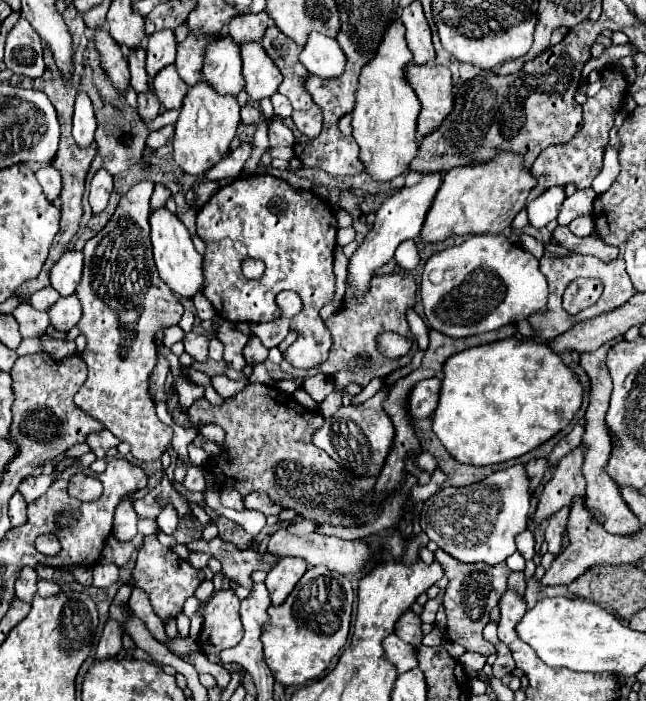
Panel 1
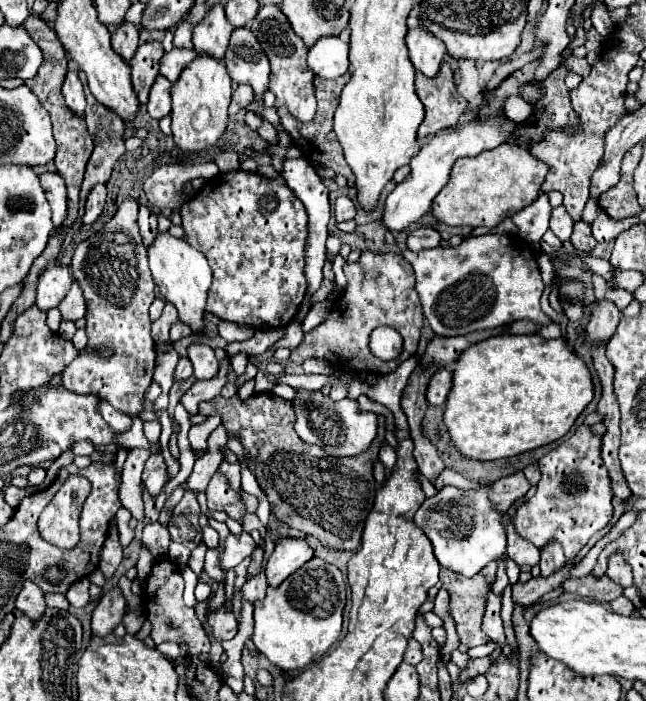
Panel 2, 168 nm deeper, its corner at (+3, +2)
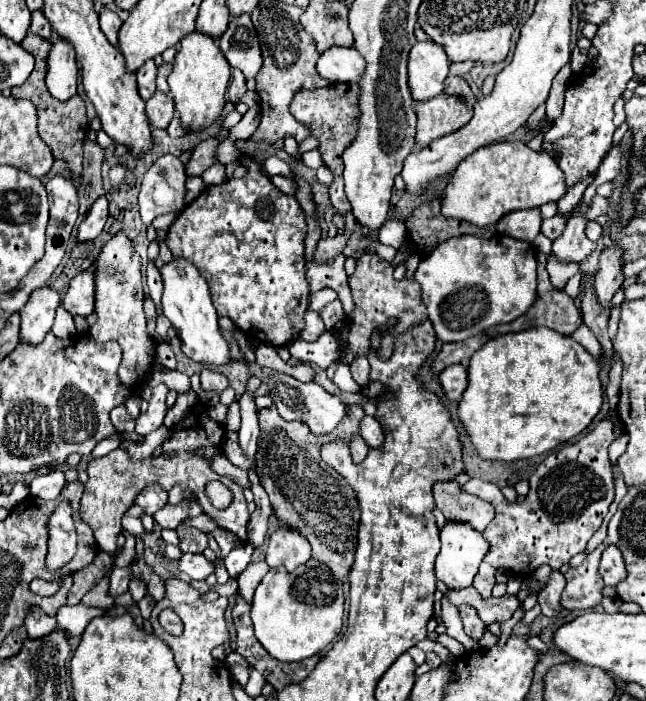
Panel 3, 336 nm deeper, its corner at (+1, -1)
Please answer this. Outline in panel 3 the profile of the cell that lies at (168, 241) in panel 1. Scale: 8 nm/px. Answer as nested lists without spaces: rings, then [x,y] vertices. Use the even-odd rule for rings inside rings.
[[[178,257],[178,259],[170,259],[168,263],[164,263],[160,269],[160,275],[162,275],[162,283],[164,283],[162,311],[170,319],[172,327],[178,331],[178,337],[182,341],[182,351],[198,363],[222,365],[222,363],[230,361],[228,343],[220,335],[220,329],[218,329],[218,315],[212,305],[210,287],[204,281],[200,269],[192,267],[192,263],[188,259]]]

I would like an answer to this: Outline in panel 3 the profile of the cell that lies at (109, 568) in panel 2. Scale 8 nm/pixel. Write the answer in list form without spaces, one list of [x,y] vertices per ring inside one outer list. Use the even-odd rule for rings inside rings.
[[[196,405],[174,427],[172,439],[164,441],[164,451],[166,453],[174,453],[174,455],[168,457],[166,453],[162,453],[158,459],[144,459],[142,463],[132,463],[124,449],[114,449],[114,451],[110,451],[108,455],[104,455],[100,459],[92,459],[88,463],[88,469],[86,469],[90,479],[84,485],[86,489],[84,489],[84,495],[82,495],[80,515],[94,529],[98,547],[102,551],[110,553],[110,555],[114,555],[118,551],[116,541],[118,541],[118,535],[122,533],[122,525],[120,525],[122,515],[134,503],[136,495],[150,483],[160,483],[166,491],[170,491],[174,483],[180,483],[182,489],[190,487],[208,517],[212,517],[222,529],[228,529],[228,531],[236,533],[238,539],[246,541],[246,529],[248,529],[250,513],[248,513],[248,507],[246,507],[246,499],[242,495],[242,487],[236,485],[230,477],[222,477],[222,475],[214,473],[210,469],[208,461],[206,461],[210,455],[222,451],[222,437],[224,437],[224,427],[208,417],[206,407]],[[210,481],[222,481],[232,491],[234,499],[226,509],[216,509],[210,503],[210,499],[206,495],[206,483],[210,483]]]

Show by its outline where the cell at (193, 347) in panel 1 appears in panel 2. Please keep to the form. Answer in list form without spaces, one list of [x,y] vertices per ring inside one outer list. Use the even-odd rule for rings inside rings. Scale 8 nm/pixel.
[[[192,344],[188,348],[188,358],[194,364],[194,376],[198,380],[210,380],[220,370],[220,362],[216,360],[214,350],[206,344]]]

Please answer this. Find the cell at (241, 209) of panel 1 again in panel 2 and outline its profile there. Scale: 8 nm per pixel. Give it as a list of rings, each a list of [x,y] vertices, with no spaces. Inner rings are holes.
[[[246,170],[218,174],[212,180],[206,180],[202,190],[184,202],[180,216],[184,240],[208,258],[208,264],[214,272],[212,288],[208,290],[208,312],[222,320],[250,328],[284,328],[296,318],[308,288],[304,278],[308,214],[282,178],[268,180],[258,172]]]

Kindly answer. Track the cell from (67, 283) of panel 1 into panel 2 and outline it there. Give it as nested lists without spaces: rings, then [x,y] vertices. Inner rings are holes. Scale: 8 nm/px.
[[[52,266],[42,272],[38,288],[36,288],[36,306],[42,312],[48,312],[50,308],[56,308],[66,292],[70,290],[72,276],[68,266]]]

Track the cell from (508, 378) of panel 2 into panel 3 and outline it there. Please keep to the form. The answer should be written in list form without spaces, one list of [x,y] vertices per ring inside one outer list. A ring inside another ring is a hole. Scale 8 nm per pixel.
[[[532,327],[486,341],[468,363],[468,379],[466,367],[454,365],[440,373],[440,383],[450,401],[462,397],[458,419],[478,455],[518,461],[556,449],[592,423],[602,405],[598,373],[596,359],[568,335]]]

